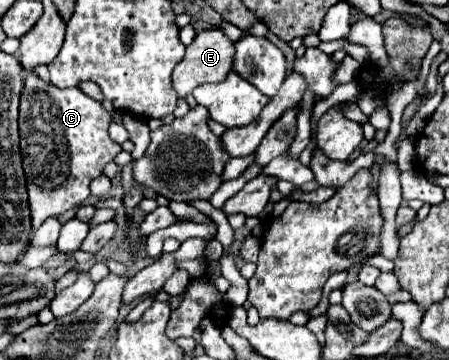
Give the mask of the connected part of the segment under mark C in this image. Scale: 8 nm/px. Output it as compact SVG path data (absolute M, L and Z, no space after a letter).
M33 73L25 75L19 109L21 155L27 177L31 225L37 229L47 217L79 207L89 197L89 183L99 177L107 163L123 151L109 137L111 115L99 101L83 95L77 87L57 89Z

